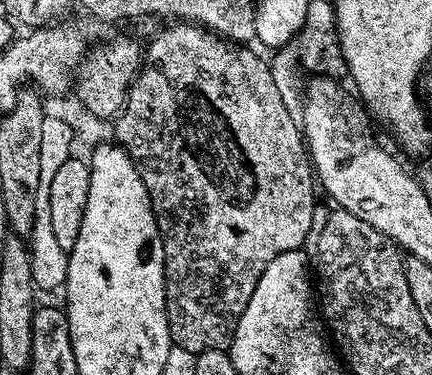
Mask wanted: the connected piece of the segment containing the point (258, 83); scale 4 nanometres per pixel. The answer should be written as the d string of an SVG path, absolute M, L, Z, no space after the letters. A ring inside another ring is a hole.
M176 21L173 24L173 27L158 32L149 41L148 47L146 43L140 72L132 82L132 88L128 90L123 111L114 120L114 139L128 152L146 185L156 224L164 242L164 312L168 314L168 328L173 344L193 353L210 349L223 351L231 348L238 321L246 305L250 305L250 297L254 297L254 289L258 289L258 281L262 273L266 273L266 265L270 265L270 261L274 261L274 257L282 253L301 250L308 234L309 239L313 234L312 218L316 215L317 188L314 186L314 172L301 128L297 120L296 123L292 120L292 115L284 104L284 95L280 92L283 91L281 84L277 83L269 60L255 55L251 46L237 45L191 21Z

